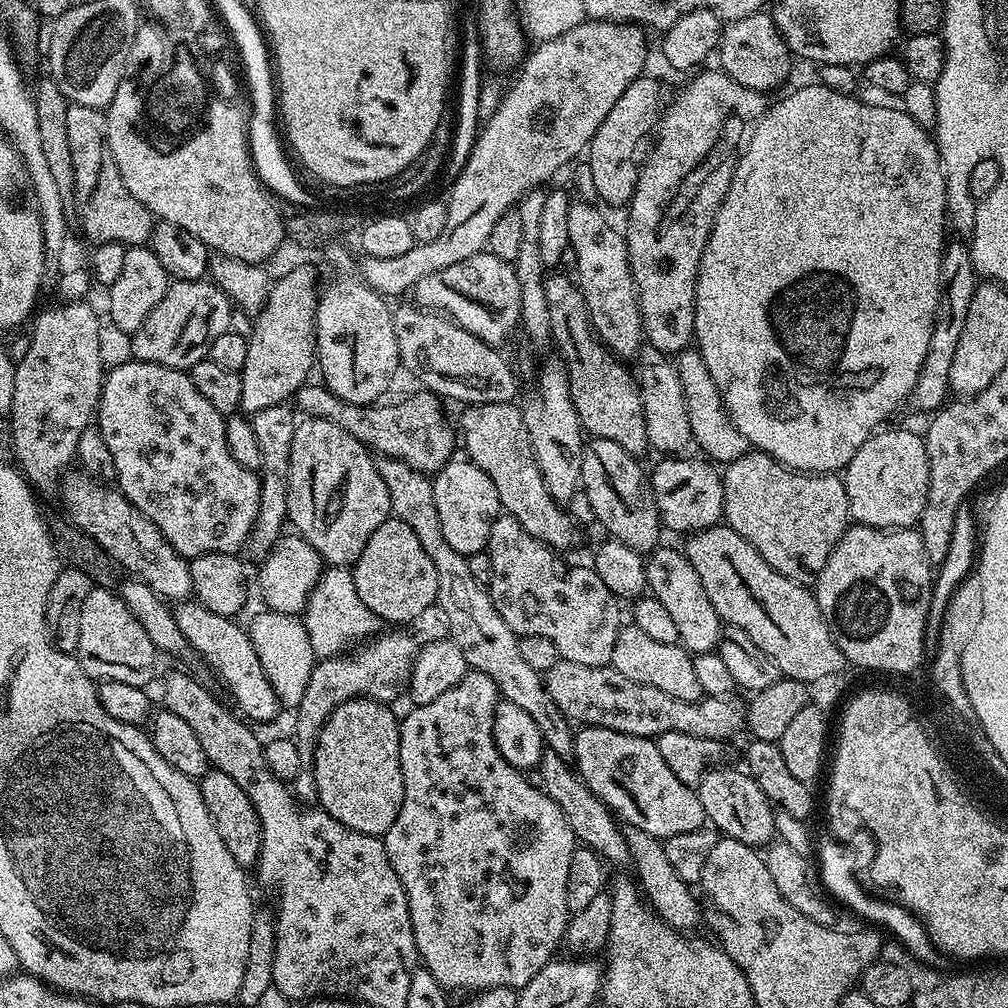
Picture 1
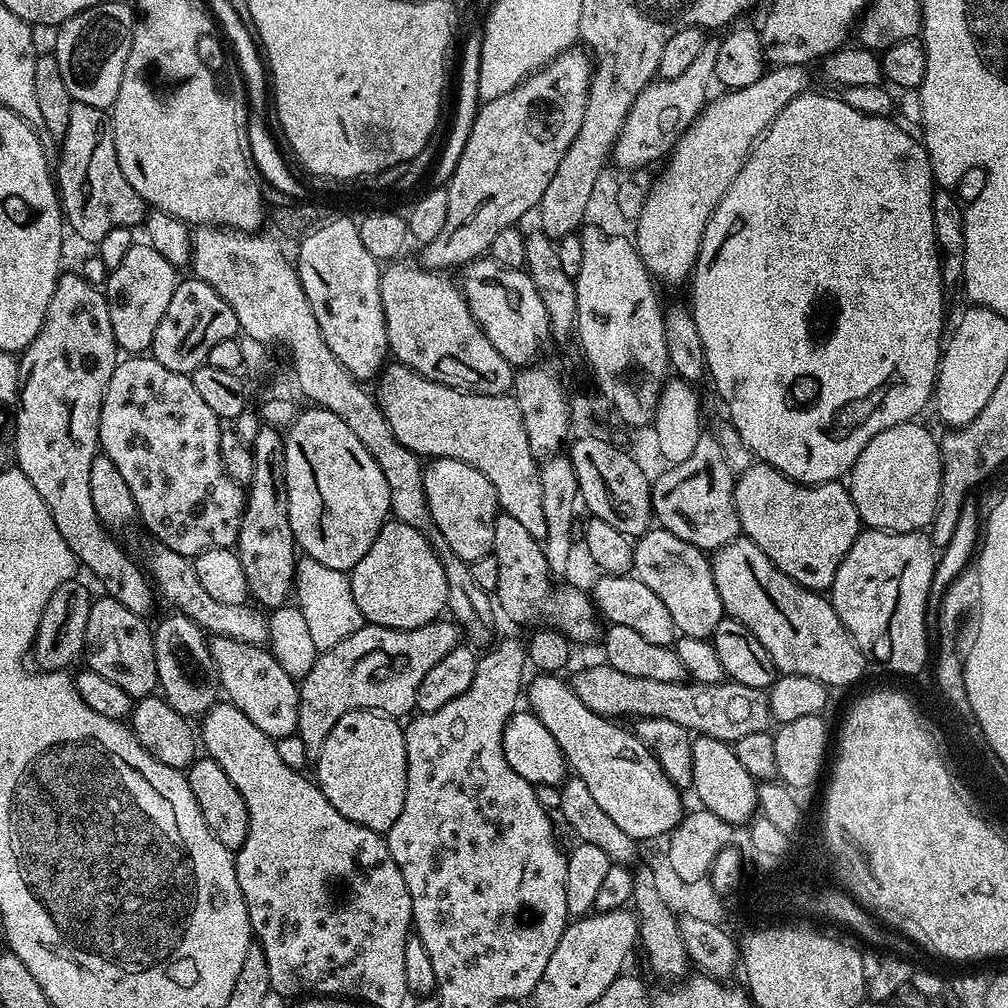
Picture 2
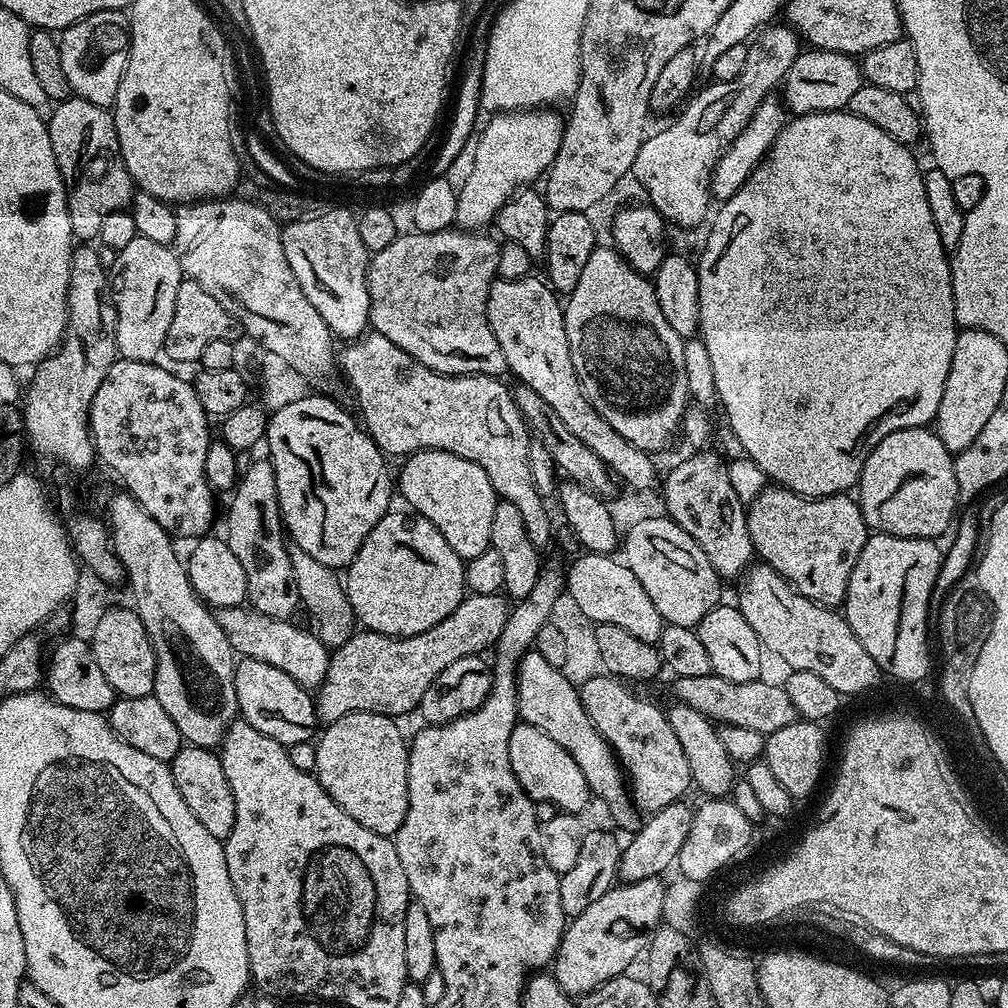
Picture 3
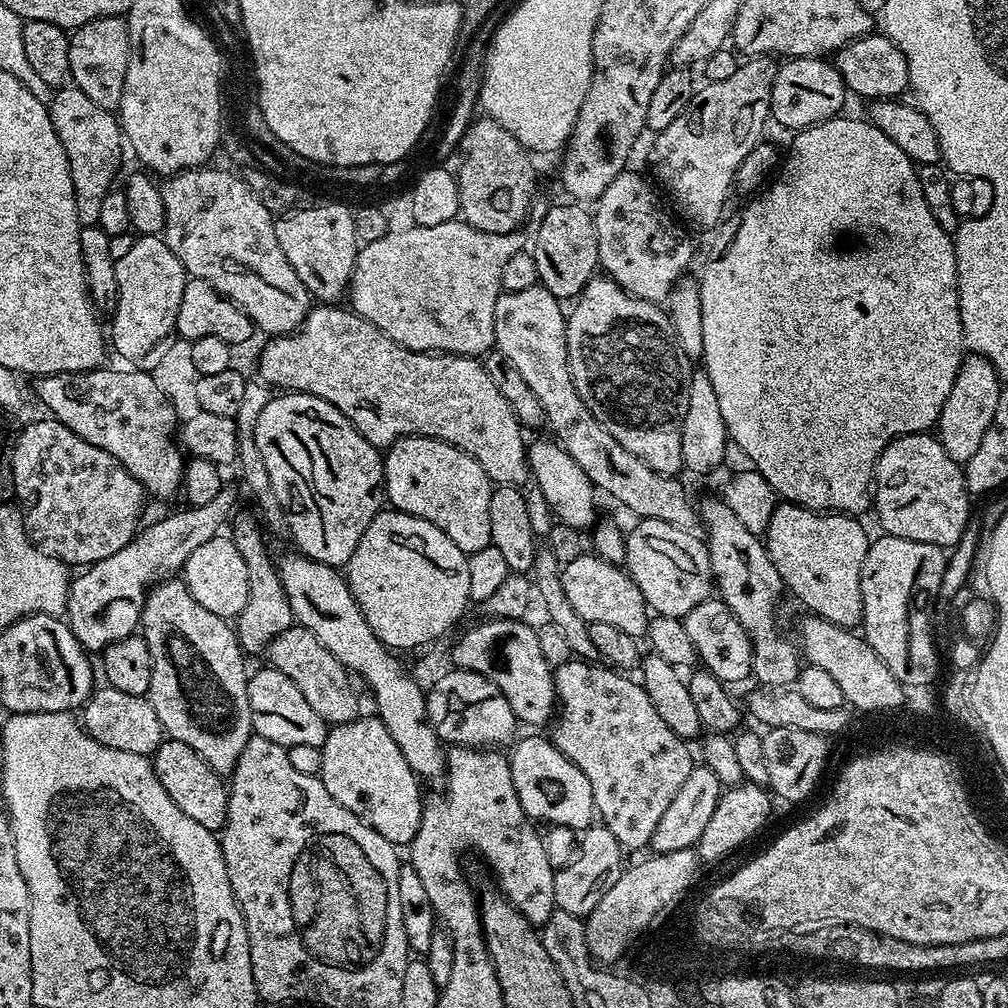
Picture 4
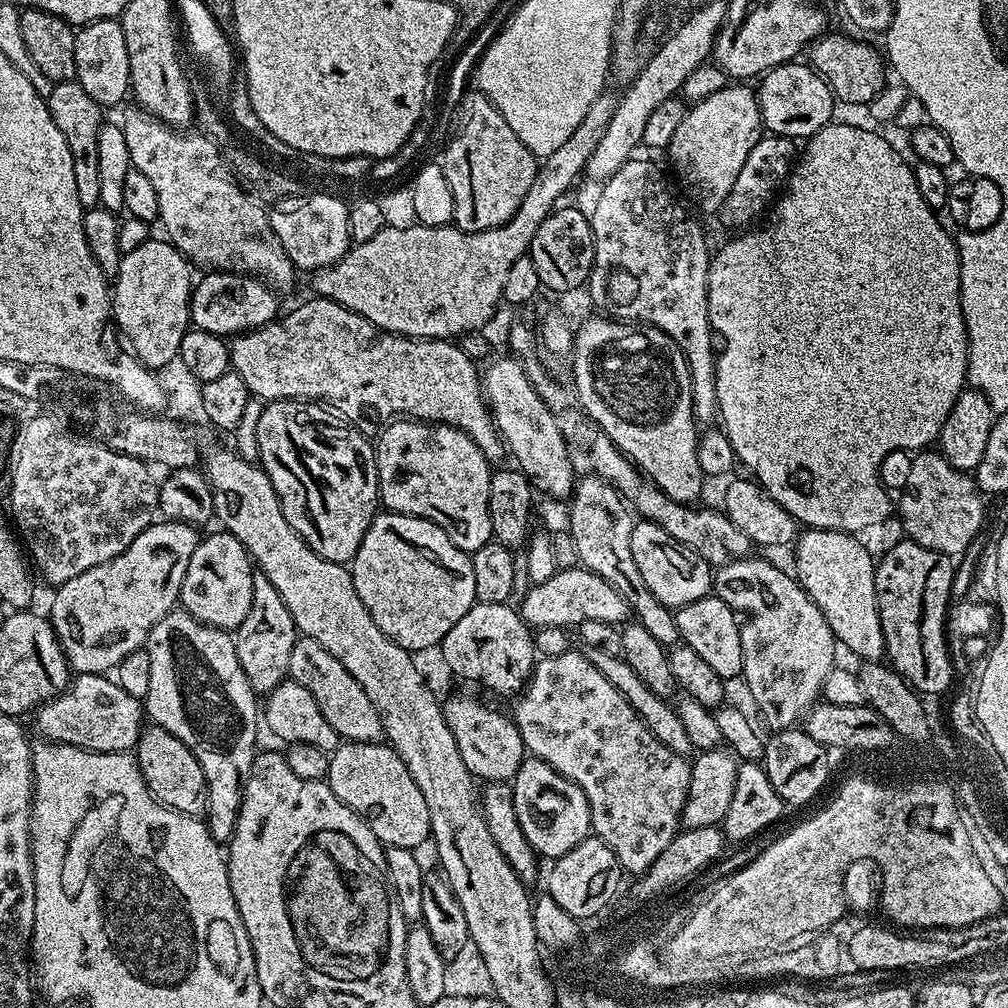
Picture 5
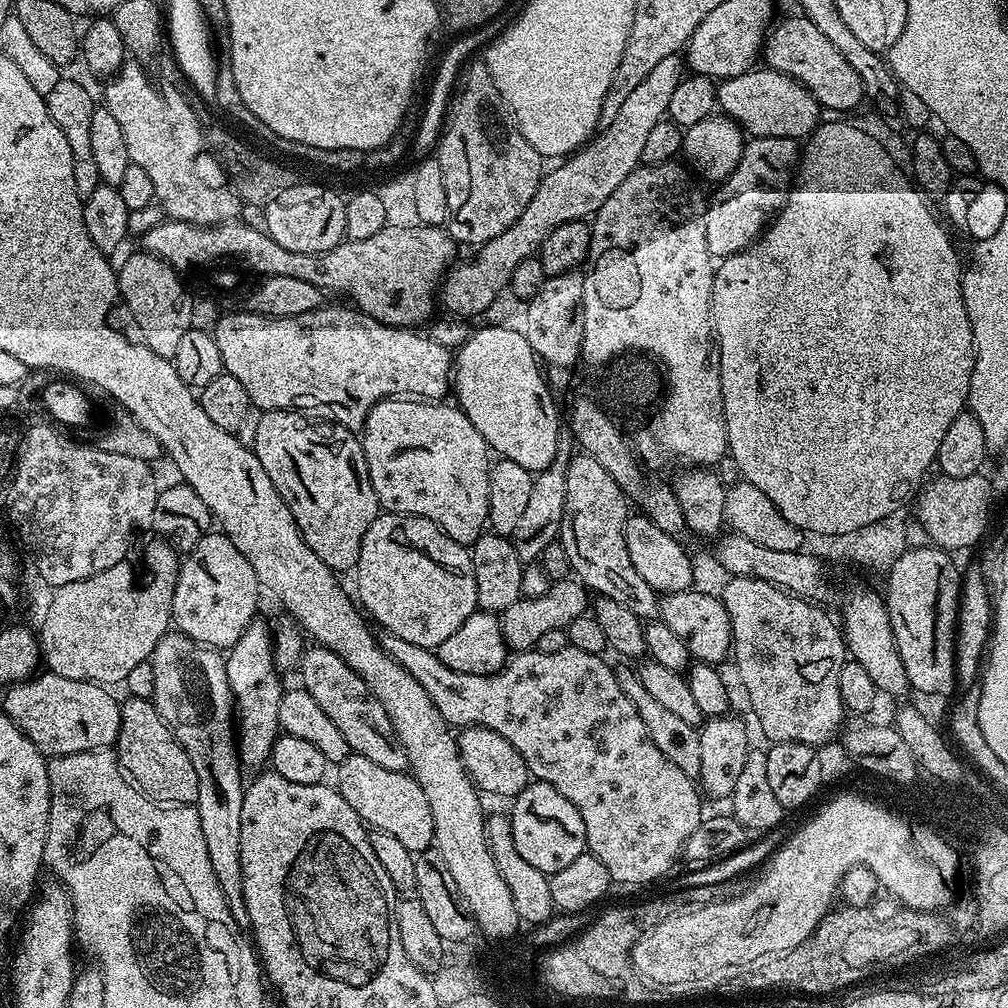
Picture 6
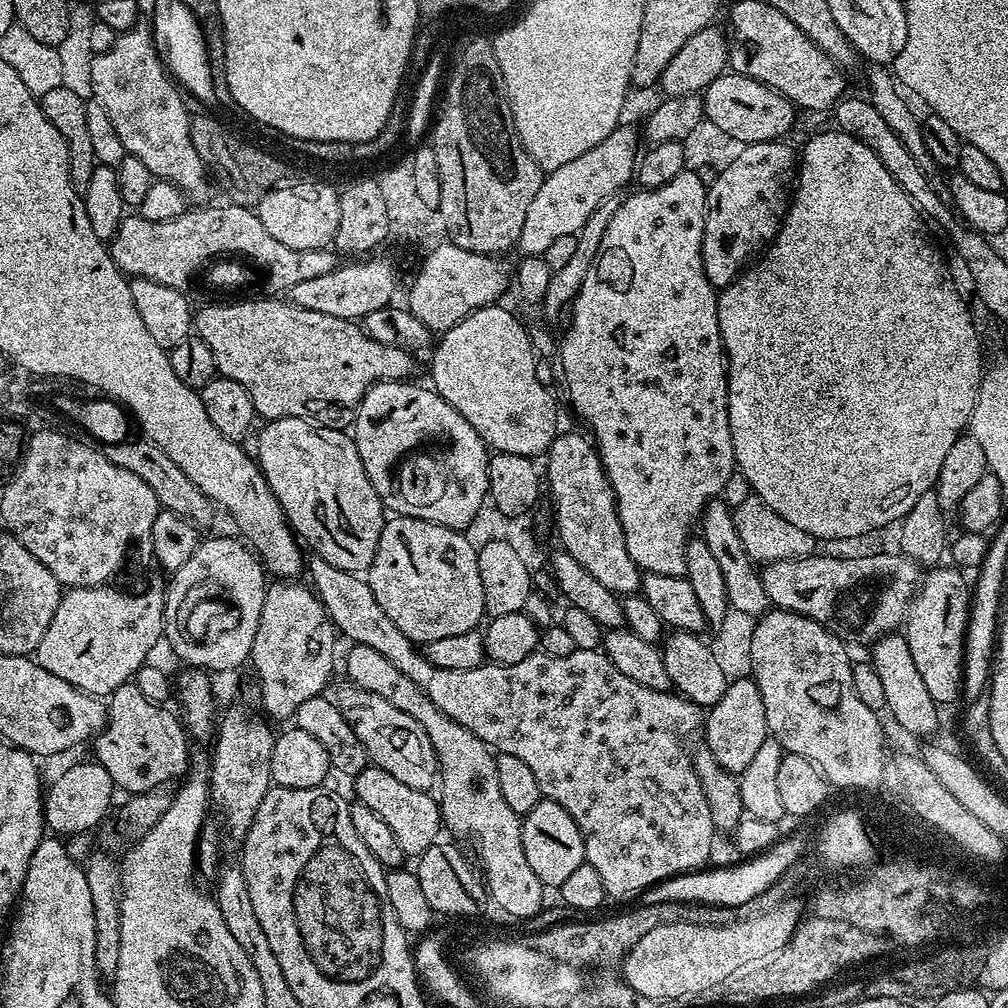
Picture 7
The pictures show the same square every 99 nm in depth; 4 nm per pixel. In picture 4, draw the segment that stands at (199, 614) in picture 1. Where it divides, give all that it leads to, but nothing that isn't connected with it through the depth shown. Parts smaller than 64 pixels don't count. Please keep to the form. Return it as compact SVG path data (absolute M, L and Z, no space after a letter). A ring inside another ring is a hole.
M263 666L248 677L248 697L252 711L252 731L270 742L278 742L286 749L294 746L314 746L320 749L326 742L330 725L306 702L298 686L282 674L282 670Z

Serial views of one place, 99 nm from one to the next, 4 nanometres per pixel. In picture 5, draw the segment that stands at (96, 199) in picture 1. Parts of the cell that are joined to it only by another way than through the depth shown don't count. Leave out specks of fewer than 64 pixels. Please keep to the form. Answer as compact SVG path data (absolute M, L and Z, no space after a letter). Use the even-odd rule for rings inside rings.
M67 80L65 84L53 84L51 94L46 97L48 109L54 118L54 126L62 130L66 138L66 146L70 146L70 154L74 158L74 182L78 185L78 202L84 209L97 207L100 202L98 194L98 130L102 123L102 106L82 90L75 80Z

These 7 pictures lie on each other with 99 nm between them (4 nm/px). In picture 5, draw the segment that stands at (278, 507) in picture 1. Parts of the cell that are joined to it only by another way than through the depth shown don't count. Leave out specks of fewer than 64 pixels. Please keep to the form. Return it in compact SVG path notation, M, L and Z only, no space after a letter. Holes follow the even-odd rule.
M260 571L252 574L252 597L250 610L246 618L234 630L238 662L242 662L242 670L250 682L250 686L258 694L267 694L277 688L288 676L290 666L290 650L294 650L298 639L296 623L286 610L286 602L282 602L282 594L270 586L270 578Z

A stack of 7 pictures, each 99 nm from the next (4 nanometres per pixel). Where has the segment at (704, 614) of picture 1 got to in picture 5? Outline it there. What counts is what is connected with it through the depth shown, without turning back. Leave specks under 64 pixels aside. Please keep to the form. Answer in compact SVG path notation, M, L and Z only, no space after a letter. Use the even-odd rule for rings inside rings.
M637 523L632 530L630 550L634 550L634 563L638 566L638 574L642 574L642 582L646 582L650 594L667 608L675 610L690 602L698 602L698 598L713 591L714 572L709 564L694 554L694 550L682 546L682 542L670 538L670 534L657 524Z

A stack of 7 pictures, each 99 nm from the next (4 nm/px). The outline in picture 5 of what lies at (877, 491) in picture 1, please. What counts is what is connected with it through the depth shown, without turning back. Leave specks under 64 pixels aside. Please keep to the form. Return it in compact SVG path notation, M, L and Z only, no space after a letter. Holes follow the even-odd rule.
M920 450L911 457L911 460L912 465L908 468L908 485L904 488L904 497L898 500L898 516L900 512L900 524L904 527L903 535L918 546L926 546L926 550L941 552L953 558L962 557L970 542L973 542L975 536L985 527L985 497L980 487L969 473L950 466L948 459L940 455L939 451Z

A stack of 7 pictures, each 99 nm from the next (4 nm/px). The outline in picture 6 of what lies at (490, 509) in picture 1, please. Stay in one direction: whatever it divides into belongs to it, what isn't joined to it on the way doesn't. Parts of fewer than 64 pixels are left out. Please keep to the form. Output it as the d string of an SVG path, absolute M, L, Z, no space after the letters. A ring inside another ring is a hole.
M419 398L379 400L369 410L362 429L364 457L374 494L383 511L421 516L437 524L447 536L458 543L471 546L488 524L490 449L482 434L474 430L474 422L470 422L470 418L466 418L459 407L449 404Z

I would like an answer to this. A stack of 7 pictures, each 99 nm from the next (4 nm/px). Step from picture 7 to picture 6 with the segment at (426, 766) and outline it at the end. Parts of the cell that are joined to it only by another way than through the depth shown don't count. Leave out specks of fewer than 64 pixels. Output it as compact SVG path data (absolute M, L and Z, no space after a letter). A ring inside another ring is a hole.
M319 646L305 647L300 658L298 673L299 683L322 706L322 711L338 726L342 738L346 738L349 749L362 758L370 758L370 762L378 762L378 766L386 766L390 770L405 771L408 768L408 751L396 737L390 714L382 708L382 702L368 687L358 673L346 666L346 662L329 648Z

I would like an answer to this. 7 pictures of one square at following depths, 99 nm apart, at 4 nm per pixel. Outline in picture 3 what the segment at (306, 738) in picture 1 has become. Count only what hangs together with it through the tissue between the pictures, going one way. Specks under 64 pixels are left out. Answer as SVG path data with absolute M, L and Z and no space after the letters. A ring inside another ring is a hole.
M486 594L465 595L464 601L456 607L454 614L442 618L438 626L430 626L422 634L413 636L387 636L367 630L349 635L348 640L340 648L335 649L328 657L326 678L321 682L314 696L317 717L321 721L331 722L351 712L383 712L393 718L401 718L407 712L415 713L420 707L422 694L426 694L430 682L463 656L479 656L495 645L496 639L508 621L510 604L503 595L487 596Z

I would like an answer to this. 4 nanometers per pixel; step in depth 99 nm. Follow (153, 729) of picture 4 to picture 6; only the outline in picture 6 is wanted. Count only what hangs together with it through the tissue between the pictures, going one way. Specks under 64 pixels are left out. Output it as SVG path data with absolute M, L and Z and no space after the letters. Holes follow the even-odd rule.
M44 670L30 680L21 680L11 685L3 693L5 696L2 711L20 727L22 734L26 734L26 738L30 738L30 742L34 742L36 749L46 758L69 756L79 752L99 752L111 749L120 733L121 701L115 700L108 692L111 691L103 684L62 678Z

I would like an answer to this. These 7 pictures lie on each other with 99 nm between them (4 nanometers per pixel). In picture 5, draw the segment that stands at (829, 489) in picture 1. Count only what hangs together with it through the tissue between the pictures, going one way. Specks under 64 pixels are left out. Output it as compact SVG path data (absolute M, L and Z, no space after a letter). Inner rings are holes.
M810 528L801 531L794 541L796 548L796 580L804 592L822 610L830 630L841 649L849 648L864 662L885 659L882 622L876 597L876 565L863 539L850 532Z

